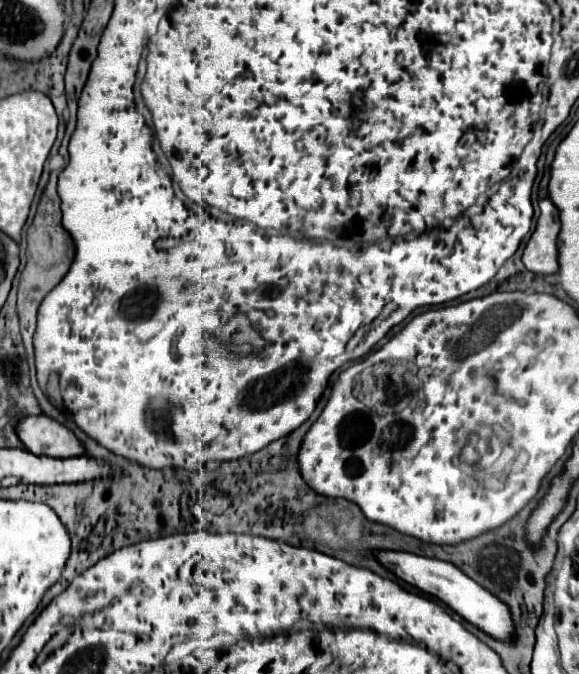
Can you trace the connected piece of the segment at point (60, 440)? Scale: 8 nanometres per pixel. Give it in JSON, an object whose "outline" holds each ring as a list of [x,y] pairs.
{"outline":[[[45,414],[23,416],[15,432],[25,450],[35,456],[73,458],[83,454],[83,446],[75,434]]]}

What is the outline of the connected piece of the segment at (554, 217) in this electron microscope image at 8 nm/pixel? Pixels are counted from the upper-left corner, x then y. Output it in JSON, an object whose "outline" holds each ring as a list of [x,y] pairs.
{"outline":[[[545,198],[539,202],[541,216],[537,220],[537,228],[531,234],[525,252],[523,252],[523,264],[527,270],[535,274],[553,274],[559,270],[559,250],[557,250],[557,236],[561,230],[559,210],[555,204]]]}

